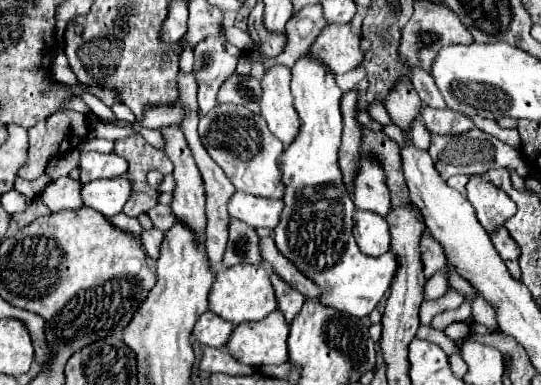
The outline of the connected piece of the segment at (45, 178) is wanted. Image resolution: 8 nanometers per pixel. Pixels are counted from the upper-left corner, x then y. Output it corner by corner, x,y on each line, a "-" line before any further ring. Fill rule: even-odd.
44,173
44,175
40,175
36,181
26,181
26,179
18,179
16,181
16,191
20,191
20,193
24,193
28,199
34,199
36,195
40,195
48,185
52,183
52,179
50,179
50,175
48,173

